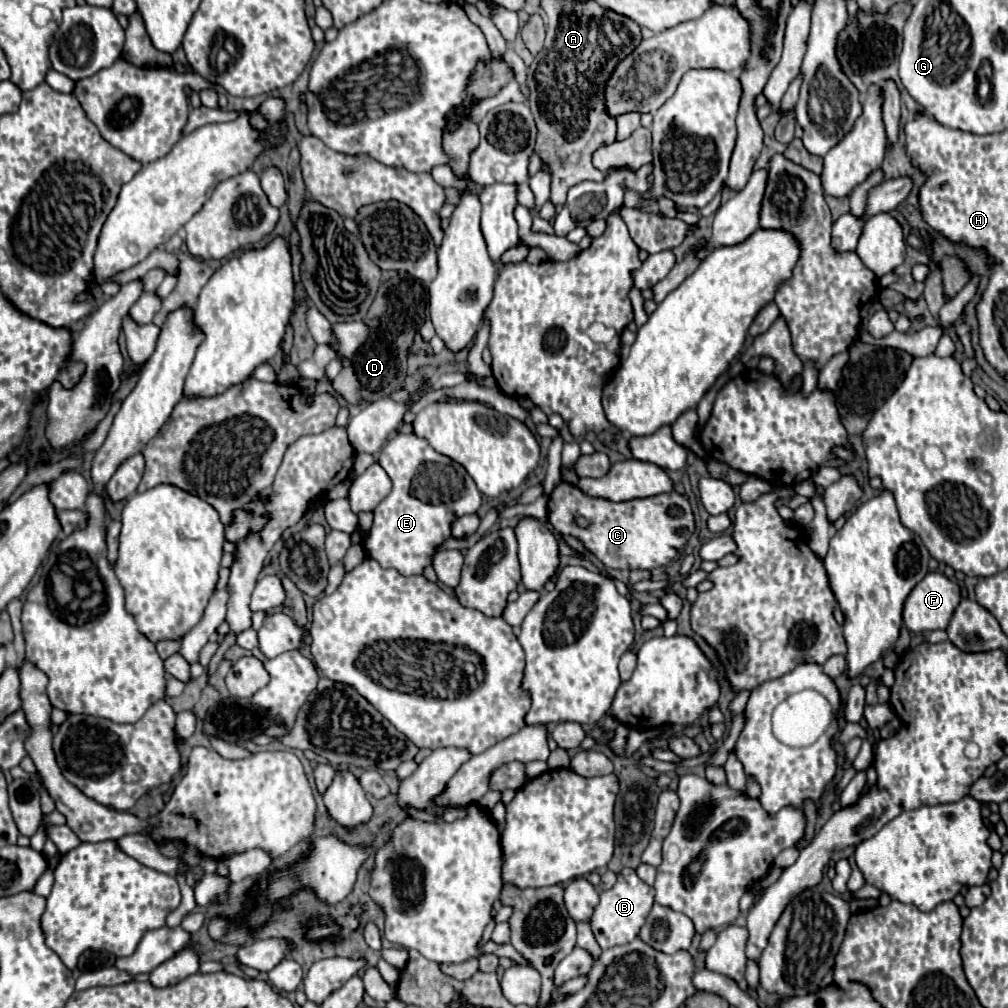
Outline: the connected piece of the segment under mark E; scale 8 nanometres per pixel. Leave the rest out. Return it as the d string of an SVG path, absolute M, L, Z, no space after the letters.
M396 434L390 438L380 456L378 464L386 470L386 474L392 480L392 492L376 506L374 510L374 524L370 528L368 540L364 540L364 548L368 554L380 562L382 568L394 568L404 576L410 574L422 574L422 570L432 564L436 546L442 544L446 538L450 538L450 524L464 514L474 514L480 508L480 492L474 484L474 480L466 474L466 470L452 462L452 458L436 452L424 438L418 438L416 434Z

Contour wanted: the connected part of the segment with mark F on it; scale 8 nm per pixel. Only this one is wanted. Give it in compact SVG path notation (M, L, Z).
M930 572L904 604L904 626L912 632L944 630L960 604L960 588L944 574Z

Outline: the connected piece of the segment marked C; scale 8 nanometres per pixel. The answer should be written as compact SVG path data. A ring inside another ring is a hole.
M560 482L552 490L548 498L548 520L560 534L580 540L582 546L590 550L606 568L616 570L654 570L658 566L666 566L694 532L690 502L678 492L650 496L642 500L612 502L606 498L590 498L578 486L568 482ZM576 516L588 518L590 526L576 526Z

